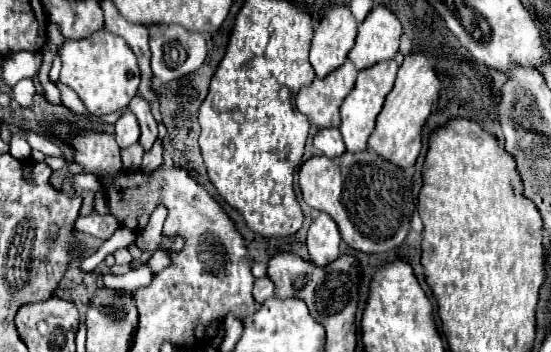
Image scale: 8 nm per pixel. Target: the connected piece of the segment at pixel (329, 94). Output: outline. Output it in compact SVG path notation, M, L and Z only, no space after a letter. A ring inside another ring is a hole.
M348 60L344 66L328 74L324 80L314 80L310 86L302 88L294 104L318 128L338 128L340 126L340 104L354 88L358 70Z

